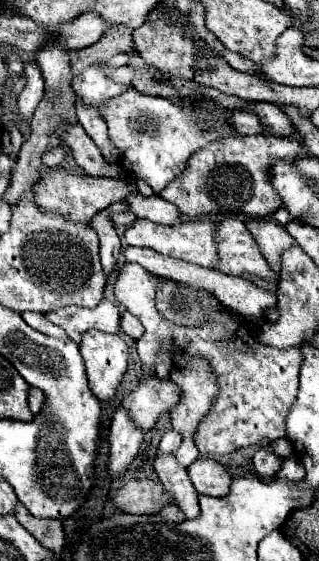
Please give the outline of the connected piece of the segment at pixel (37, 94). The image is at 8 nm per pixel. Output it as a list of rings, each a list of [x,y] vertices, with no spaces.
[[[26,64],[24,74],[26,74],[26,86],[24,86],[22,94],[16,98],[16,108],[18,108],[20,118],[30,122],[36,106],[44,98],[44,80],[42,80],[36,64]]]

